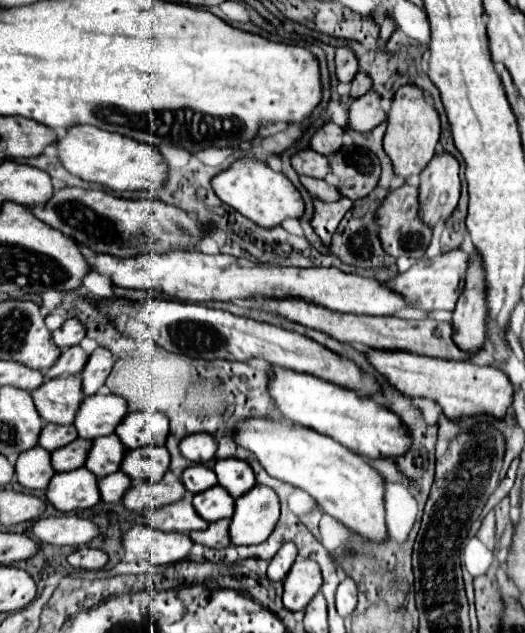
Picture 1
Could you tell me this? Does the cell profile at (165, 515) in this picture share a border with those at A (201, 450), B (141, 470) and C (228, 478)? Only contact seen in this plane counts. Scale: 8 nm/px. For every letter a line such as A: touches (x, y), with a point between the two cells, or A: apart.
A: apart
B: apart
C: apart

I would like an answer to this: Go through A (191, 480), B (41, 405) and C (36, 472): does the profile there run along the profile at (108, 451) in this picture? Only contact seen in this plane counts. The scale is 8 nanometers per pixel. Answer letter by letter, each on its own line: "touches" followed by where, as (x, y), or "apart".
A: apart
B: apart
C: apart

